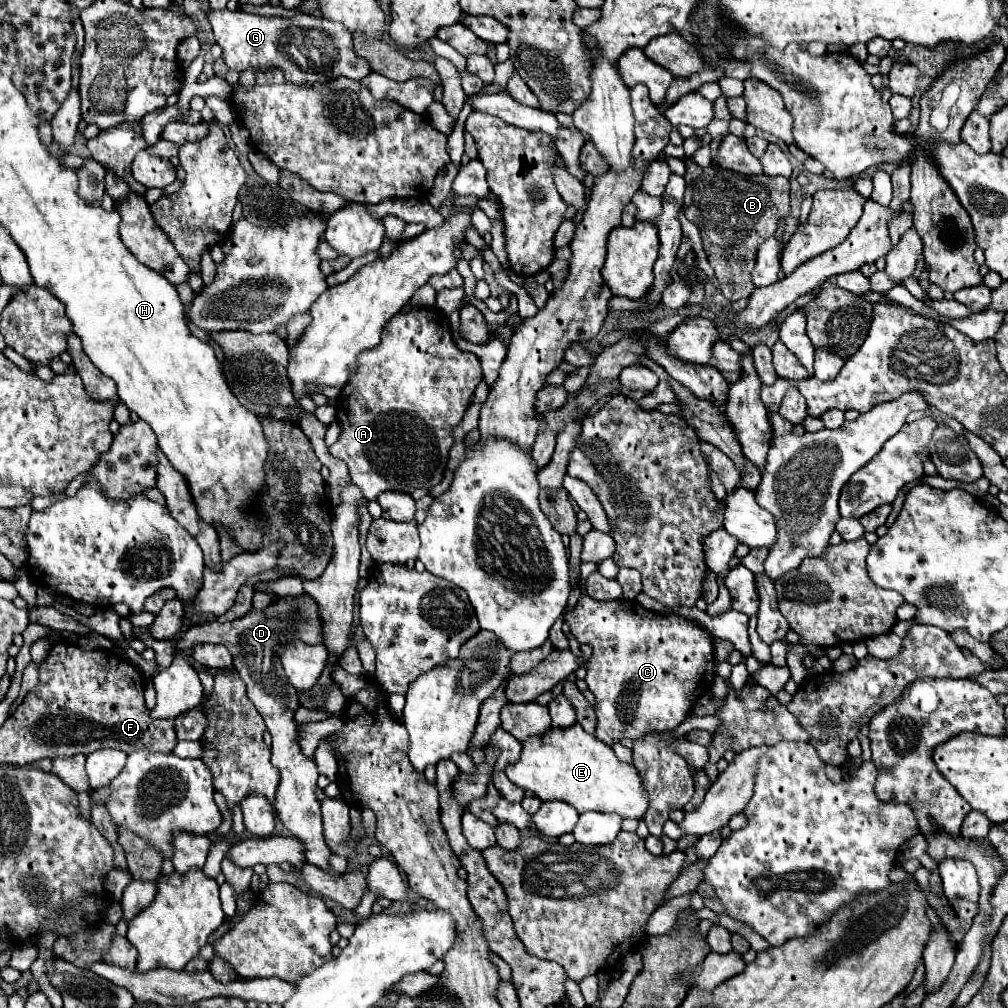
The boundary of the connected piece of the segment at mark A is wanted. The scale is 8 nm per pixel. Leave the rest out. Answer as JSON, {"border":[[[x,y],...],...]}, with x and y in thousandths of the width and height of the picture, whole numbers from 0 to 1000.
{"border":[[[417,305],[395,311],[389,318],[385,318],[385,322],[381,322],[377,342],[357,352],[353,370],[349,370],[345,382],[341,382],[333,396],[333,414],[339,422],[339,430],[327,443],[327,449],[345,461],[349,479],[365,497],[373,495],[381,487],[409,489],[415,483],[427,485],[438,475],[444,447],[450,441],[448,424],[458,418],[478,374],[474,354],[452,344],[446,320],[444,316],[440,318],[440,314],[442,313],[433,305]]]}

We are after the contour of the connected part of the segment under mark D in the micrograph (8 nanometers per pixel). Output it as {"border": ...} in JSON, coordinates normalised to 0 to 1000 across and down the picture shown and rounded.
{"border":[[[306,590],[280,592],[276,598],[268,600],[264,606],[248,606],[244,612],[228,616],[228,618],[210,616],[206,620],[188,622],[185,628],[175,632],[175,644],[185,644],[196,638],[218,638],[226,642],[226,646],[232,652],[232,664],[244,678],[246,693],[256,703],[256,707],[260,709],[270,729],[270,741],[268,741],[270,753],[268,755],[278,765],[278,777],[272,789],[272,805],[282,816],[282,820],[304,836],[306,856],[333,868],[333,864],[325,858],[325,850],[329,846],[321,834],[317,797],[312,787],[315,763],[313,763],[312,753],[304,751],[296,739],[296,719],[292,715],[292,707],[298,701],[296,686],[290,684],[290,680],[286,680],[282,672],[282,664],[278,660],[280,642],[294,632],[304,638],[321,638],[315,600]]]}

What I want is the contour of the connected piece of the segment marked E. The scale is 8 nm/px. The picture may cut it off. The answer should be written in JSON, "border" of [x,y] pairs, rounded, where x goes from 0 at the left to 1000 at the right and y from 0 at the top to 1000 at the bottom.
{"border":[[[575,717],[560,723],[544,723],[544,731],[528,731],[518,739],[516,753],[502,759],[502,769],[514,781],[528,785],[538,795],[560,795],[573,807],[613,807],[619,813],[635,813],[643,803],[643,791],[629,759],[617,757],[607,741],[581,727]]]}

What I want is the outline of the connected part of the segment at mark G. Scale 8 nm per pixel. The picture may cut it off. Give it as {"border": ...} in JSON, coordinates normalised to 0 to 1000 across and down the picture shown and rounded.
{"border":[[[226,9],[206,11],[206,19],[212,31],[212,41],[220,47],[220,59],[224,66],[236,72],[248,66],[252,70],[276,66],[282,70],[282,76],[294,84],[325,82],[333,76],[355,80],[367,72],[365,61],[355,57],[349,49],[349,33],[331,21],[308,17],[302,13],[296,13],[290,19],[282,19]]]}

